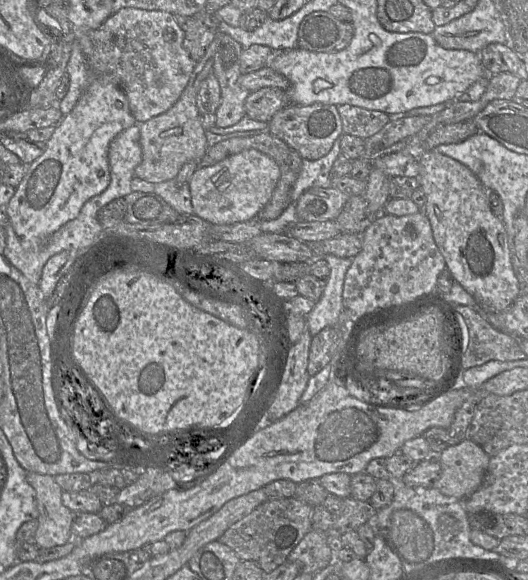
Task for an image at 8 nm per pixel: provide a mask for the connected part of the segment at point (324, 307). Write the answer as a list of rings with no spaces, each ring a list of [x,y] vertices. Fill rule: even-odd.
[[[331,254],[317,258],[323,258],[327,262],[330,268],[330,275],[327,279],[323,295],[316,302],[313,310],[306,316],[307,327],[312,337],[317,335],[325,327],[337,325],[343,320],[343,287],[345,275],[353,262],[353,257],[341,258]]]

